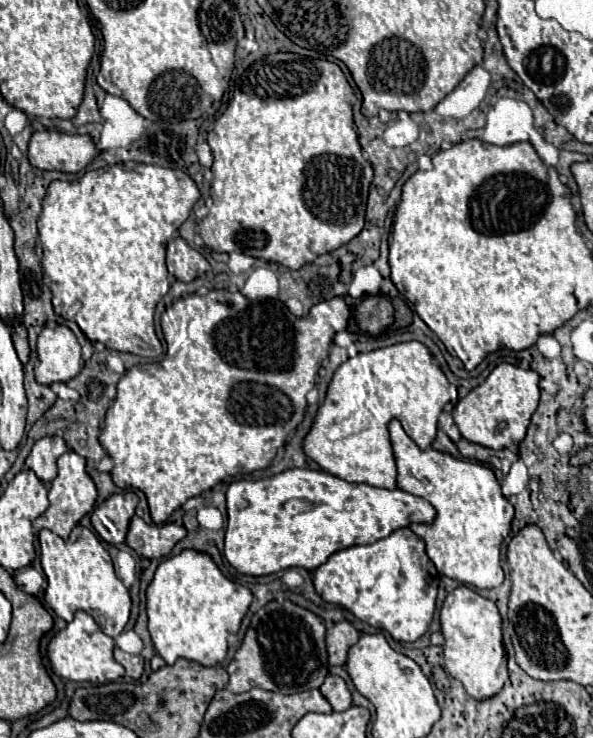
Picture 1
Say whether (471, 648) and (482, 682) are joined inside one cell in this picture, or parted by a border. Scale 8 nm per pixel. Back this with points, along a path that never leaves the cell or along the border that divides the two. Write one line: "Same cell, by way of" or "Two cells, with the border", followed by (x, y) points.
Same cell, by way of (478, 665)

